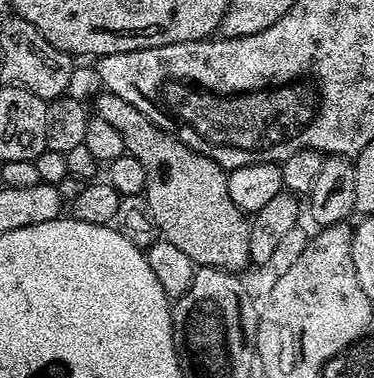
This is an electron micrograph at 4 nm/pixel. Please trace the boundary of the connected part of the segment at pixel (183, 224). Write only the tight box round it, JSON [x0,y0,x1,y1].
[93,93,250,271]

